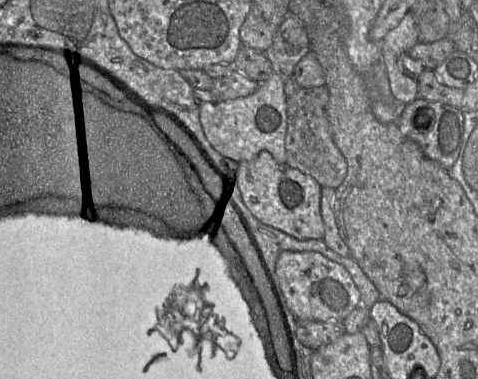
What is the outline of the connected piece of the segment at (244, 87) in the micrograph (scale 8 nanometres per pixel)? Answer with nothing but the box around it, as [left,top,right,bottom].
[210,65,259,101]

